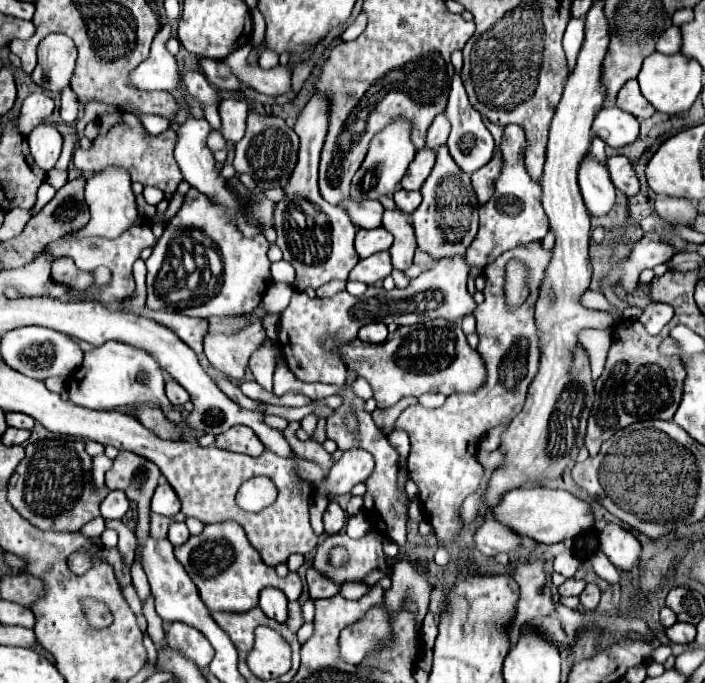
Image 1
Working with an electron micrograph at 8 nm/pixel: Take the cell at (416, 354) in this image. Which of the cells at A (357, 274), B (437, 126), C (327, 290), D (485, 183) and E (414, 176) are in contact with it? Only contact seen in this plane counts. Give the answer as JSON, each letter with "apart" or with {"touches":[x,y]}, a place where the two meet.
{"A":"apart","B":"apart","C":"apart","D":"apart","E":"apart"}

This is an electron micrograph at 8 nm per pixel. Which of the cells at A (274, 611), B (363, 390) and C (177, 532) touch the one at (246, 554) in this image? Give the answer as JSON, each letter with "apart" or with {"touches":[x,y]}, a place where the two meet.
{"A":{"touches":[273,587]},"B":"apart","C":{"touches":[182,544]}}

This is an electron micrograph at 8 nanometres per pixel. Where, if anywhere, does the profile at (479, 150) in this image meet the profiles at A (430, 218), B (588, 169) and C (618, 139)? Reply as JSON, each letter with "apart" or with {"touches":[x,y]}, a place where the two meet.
{"A":{"touches":[455,162]},"B":"apart","C":"apart"}

